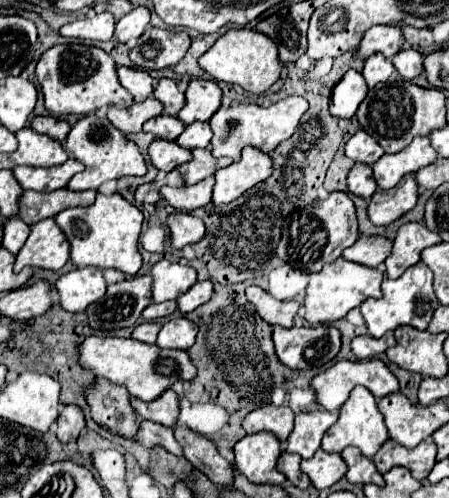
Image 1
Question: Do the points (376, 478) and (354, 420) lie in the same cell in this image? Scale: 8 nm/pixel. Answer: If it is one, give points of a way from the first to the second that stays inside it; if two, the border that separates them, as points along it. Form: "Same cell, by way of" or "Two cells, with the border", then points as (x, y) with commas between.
Two cells, with the border (340, 454), (345, 448), (348, 448), (349, 446), (354, 446), (361, 451), (361, 454), (364, 454), (367, 458), (372, 459)

